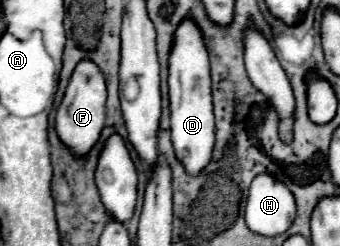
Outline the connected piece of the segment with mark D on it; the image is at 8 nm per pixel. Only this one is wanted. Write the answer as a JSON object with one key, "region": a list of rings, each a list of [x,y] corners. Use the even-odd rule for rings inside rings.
{"region":[[[183,20],[175,32],[173,50],[169,56],[169,110],[171,110],[171,142],[175,156],[183,162],[187,174],[195,176],[211,162],[215,144],[213,104],[211,104],[211,78],[209,56],[201,30],[193,20]]]}

